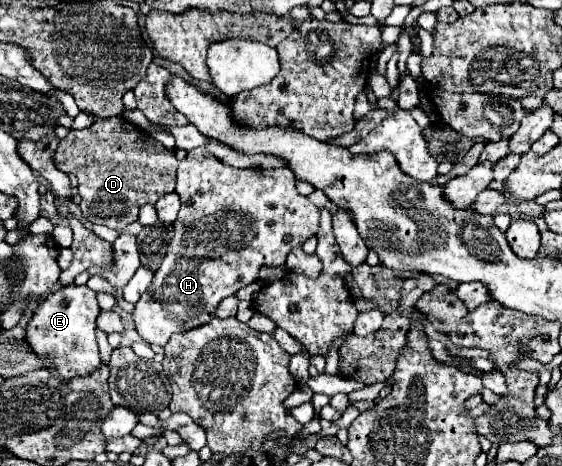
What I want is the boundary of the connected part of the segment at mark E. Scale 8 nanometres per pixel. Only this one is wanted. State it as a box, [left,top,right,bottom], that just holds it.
[26,286,100,380]

